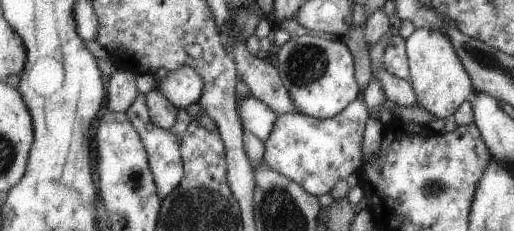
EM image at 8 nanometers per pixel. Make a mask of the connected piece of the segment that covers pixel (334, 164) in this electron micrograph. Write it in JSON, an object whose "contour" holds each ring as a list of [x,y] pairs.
{"contour":[[[357,98],[340,114],[329,119],[280,111],[273,132],[264,143],[266,151],[263,160],[273,171],[297,182],[310,194],[330,194],[339,180],[346,180],[353,172],[359,173],[366,165],[362,145],[369,112],[362,98]]]}

